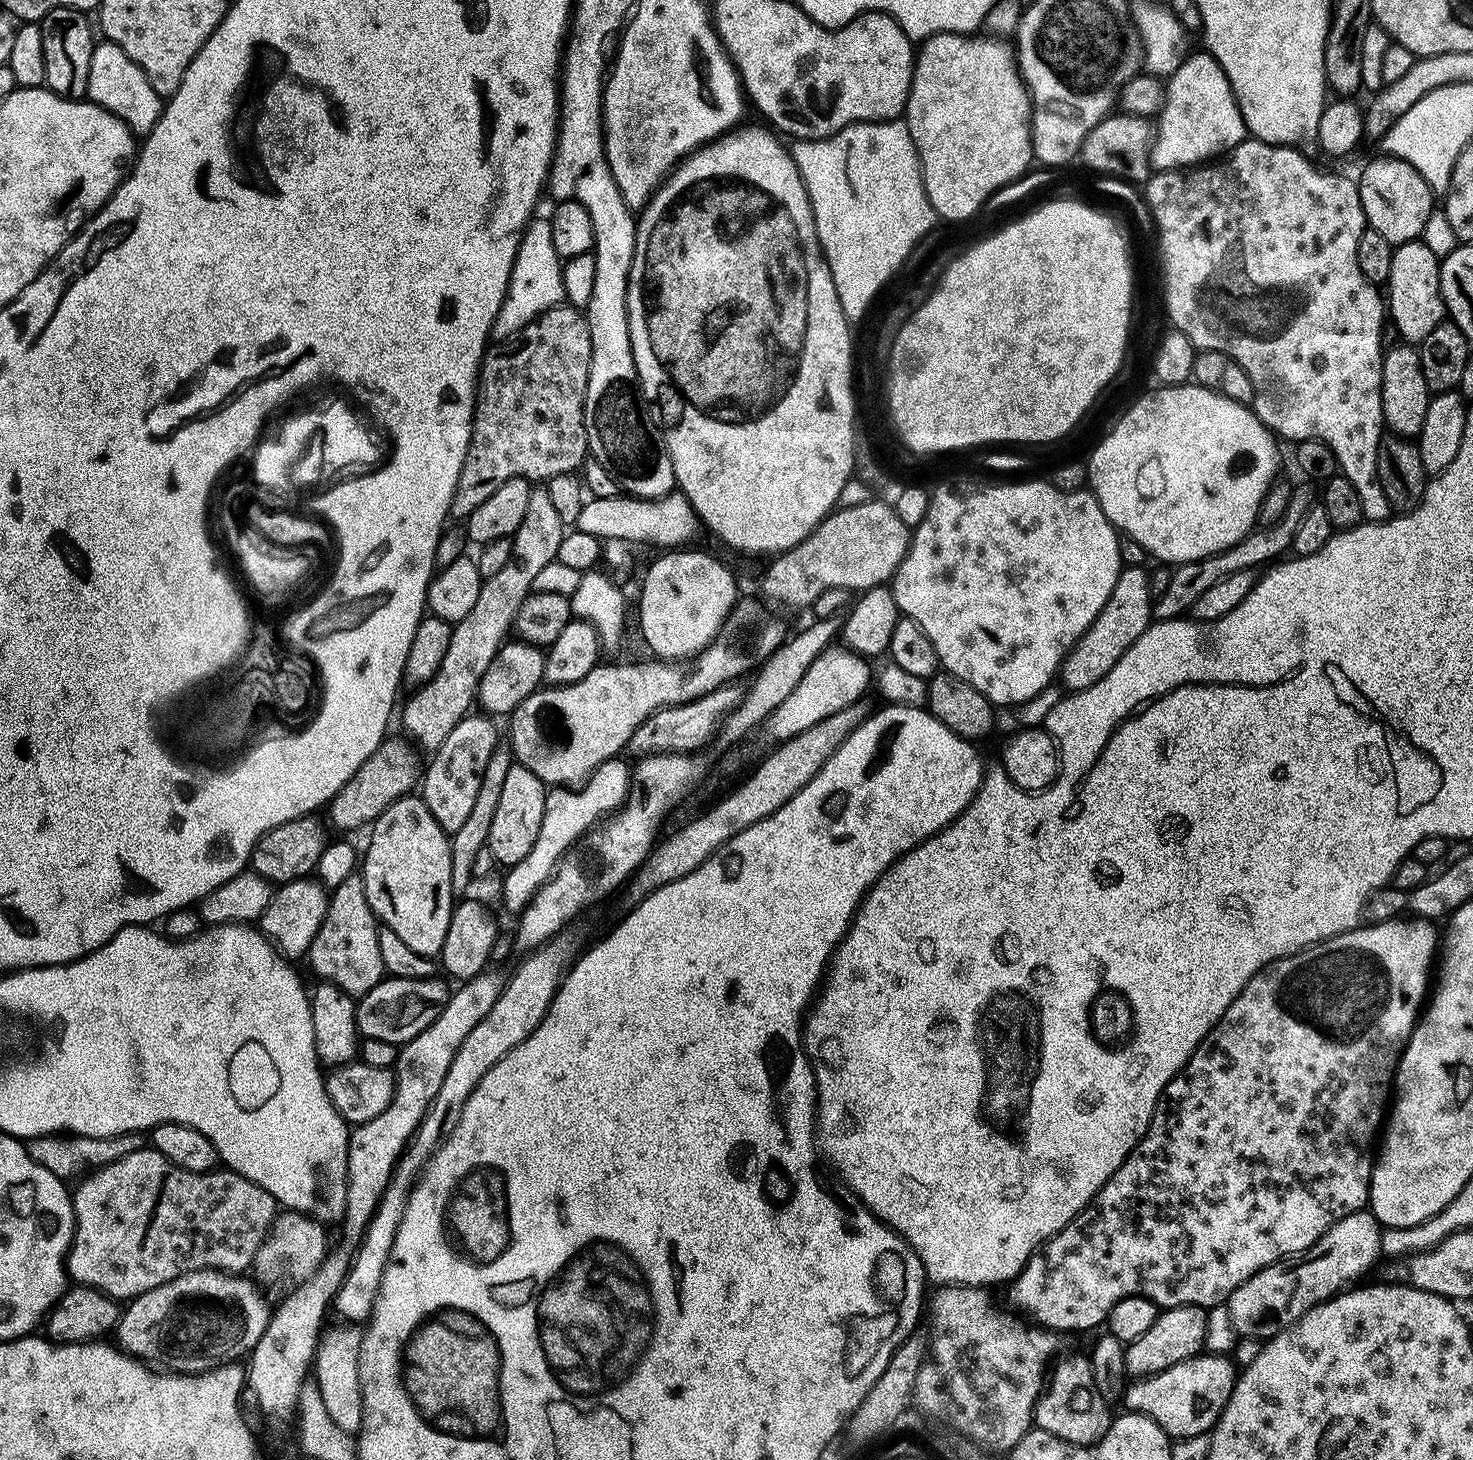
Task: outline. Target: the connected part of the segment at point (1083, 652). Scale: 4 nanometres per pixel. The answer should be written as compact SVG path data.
M1124 566L1114 586L1112 596L1102 606L1098 618L1080 636L1080 640L1069 650L1058 673L1059 683L1068 687L1069 693L1081 692L1094 686L1130 650L1130 646L1148 629L1153 619L1154 592L1148 589L1148 576L1140 566Z

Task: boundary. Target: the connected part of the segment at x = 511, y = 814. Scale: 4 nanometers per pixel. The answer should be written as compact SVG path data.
M515 762L506 770L502 781L502 794L498 797L498 808L494 810L494 822L490 822L487 851L491 852L497 865L511 866L522 862L526 854L538 839L538 830L542 830L542 814L546 785L540 781L526 766Z

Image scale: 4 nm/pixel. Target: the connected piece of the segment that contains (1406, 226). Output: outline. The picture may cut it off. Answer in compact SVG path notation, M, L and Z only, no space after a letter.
M1380 154L1358 176L1358 187L1367 227L1378 230L1378 234L1382 234L1386 242L1395 246L1423 237L1426 218L1434 210L1434 193L1422 176L1406 161L1399 160L1396 156Z

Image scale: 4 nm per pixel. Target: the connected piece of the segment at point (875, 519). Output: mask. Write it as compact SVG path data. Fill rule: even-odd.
M870 498L858 506L837 507L828 513L824 520L798 546L788 552L779 553L771 561L772 565L760 580L760 592L772 604L780 608L808 608L815 605L816 599L826 590L843 588L859 594L870 588L881 587L889 581L900 565L910 546L910 530L896 514L895 507L880 498Z

